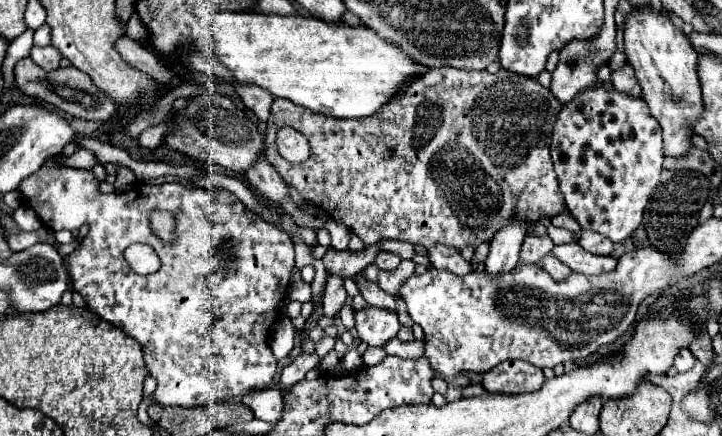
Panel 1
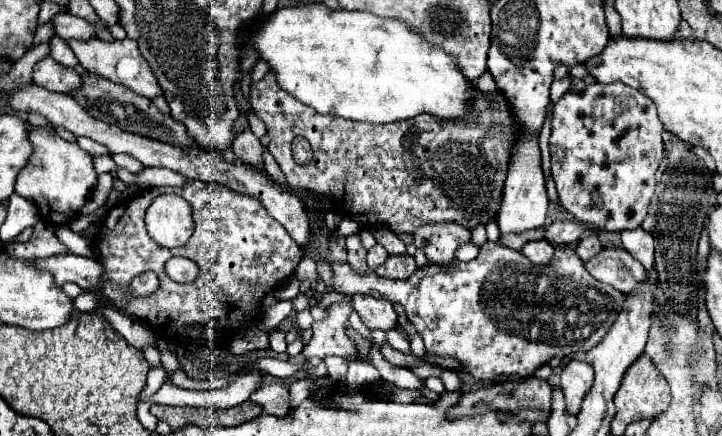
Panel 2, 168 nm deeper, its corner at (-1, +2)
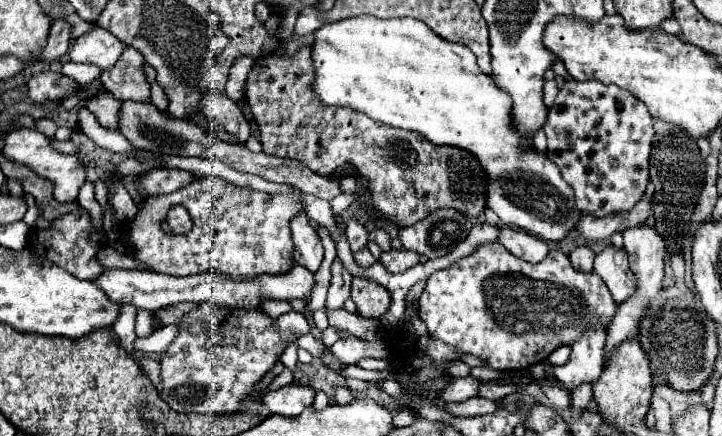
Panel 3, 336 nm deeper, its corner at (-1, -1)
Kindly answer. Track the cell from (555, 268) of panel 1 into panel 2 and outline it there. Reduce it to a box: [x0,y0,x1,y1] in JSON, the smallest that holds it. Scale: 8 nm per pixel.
[522,239,554,265]

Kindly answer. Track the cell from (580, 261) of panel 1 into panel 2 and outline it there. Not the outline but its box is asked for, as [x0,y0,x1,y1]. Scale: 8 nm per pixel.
[586,247,644,293]

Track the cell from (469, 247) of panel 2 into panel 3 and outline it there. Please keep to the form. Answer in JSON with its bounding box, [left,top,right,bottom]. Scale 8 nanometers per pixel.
[352,278,392,318]

